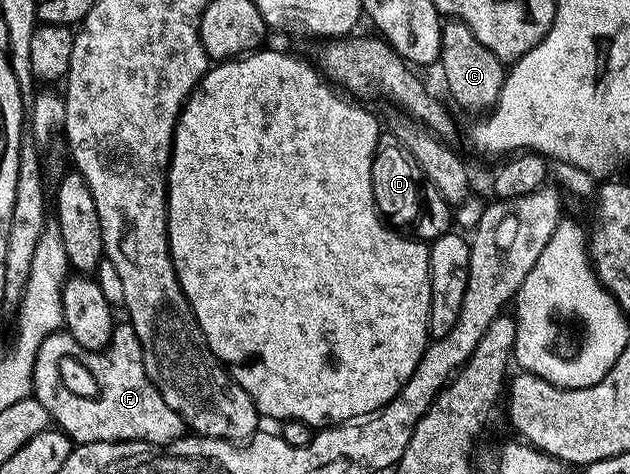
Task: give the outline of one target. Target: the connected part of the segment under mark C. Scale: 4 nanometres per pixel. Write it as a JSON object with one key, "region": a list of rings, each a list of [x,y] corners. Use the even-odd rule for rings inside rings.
{"region":[[[455,19],[443,22],[440,30],[440,60],[438,69],[444,72],[444,81],[448,84],[448,93],[464,109],[480,115],[491,110],[504,86],[506,65],[478,39],[474,39],[474,31],[466,27],[466,23]]]}

